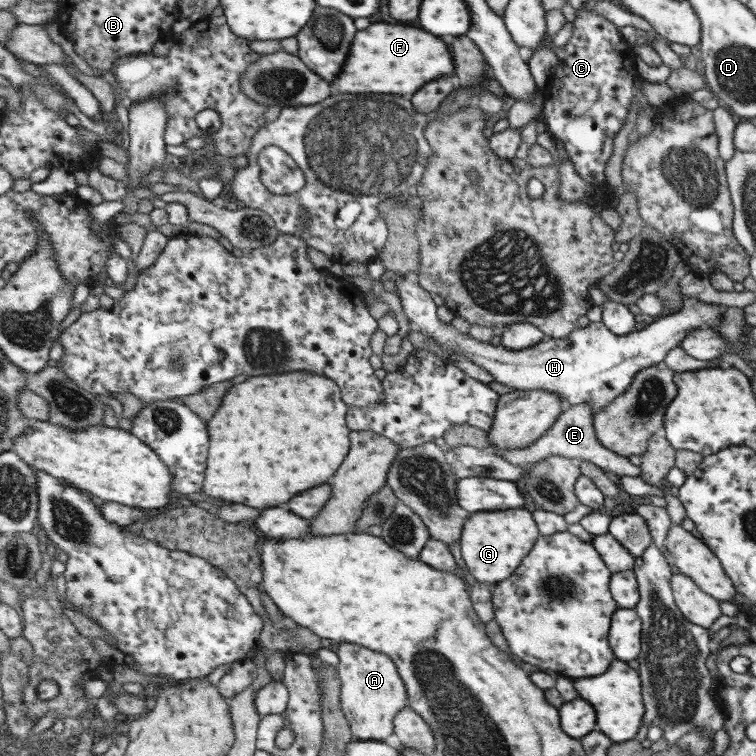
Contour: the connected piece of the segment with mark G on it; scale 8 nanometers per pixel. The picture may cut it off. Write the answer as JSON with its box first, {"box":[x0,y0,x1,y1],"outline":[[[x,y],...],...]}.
{"box":[463,507,542,585],"outline":[[[523,507],[477,512],[471,516],[471,520],[467,519],[463,530],[463,558],[467,568],[479,582],[496,585],[508,581],[514,575],[523,558],[531,552],[542,535],[533,516],[532,507]]]}

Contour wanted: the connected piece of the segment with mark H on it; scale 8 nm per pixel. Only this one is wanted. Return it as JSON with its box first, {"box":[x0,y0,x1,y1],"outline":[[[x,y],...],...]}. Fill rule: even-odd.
{"box":[388,274,724,414],"outline":[[[397,274],[388,275],[396,283],[397,293],[400,297],[404,313],[413,324],[420,328],[423,334],[430,336],[433,340],[443,344],[450,352],[462,354],[480,368],[487,370],[494,378],[494,381],[517,390],[546,390],[558,394],[565,402],[565,406],[575,406],[588,402],[592,406],[592,413],[599,414],[603,408],[610,406],[618,396],[626,394],[631,383],[638,376],[638,372],[662,363],[665,356],[685,338],[688,332],[699,328],[719,325],[722,319],[724,307],[719,304],[701,302],[690,296],[682,296],[681,309],[670,312],[667,315],[658,316],[655,321],[648,322],[648,326],[639,331],[631,332],[623,336],[615,334],[603,322],[590,322],[586,327],[577,327],[569,336],[563,339],[545,338],[535,346],[525,350],[511,350],[503,345],[493,345],[489,342],[475,340],[468,333],[463,334],[453,328],[452,324],[444,325],[437,314],[437,304],[431,298],[431,293],[420,285],[414,276],[401,276]]]}

